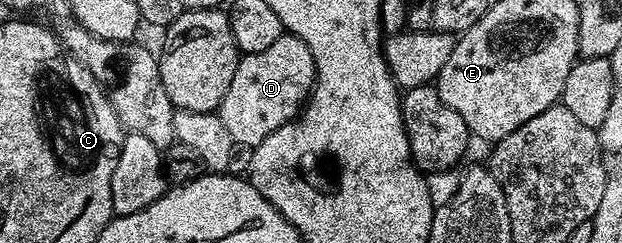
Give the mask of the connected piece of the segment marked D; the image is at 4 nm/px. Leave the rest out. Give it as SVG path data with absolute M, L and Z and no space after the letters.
M288 32L281 33L279 40L270 44L264 52L241 54L219 111L227 132L231 132L231 140L238 147L246 148L267 140L271 132L300 115L309 95L313 93L316 80L317 69L311 48Z

